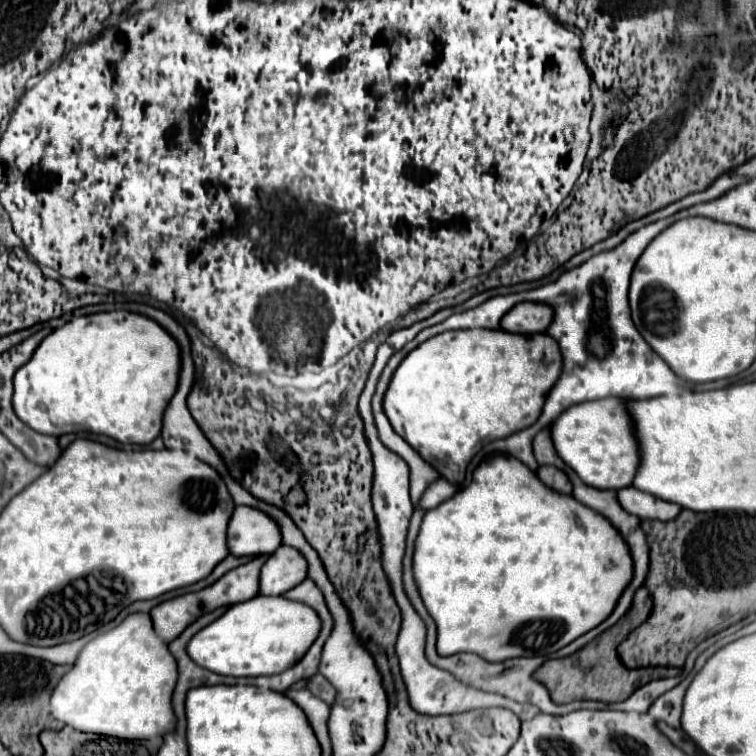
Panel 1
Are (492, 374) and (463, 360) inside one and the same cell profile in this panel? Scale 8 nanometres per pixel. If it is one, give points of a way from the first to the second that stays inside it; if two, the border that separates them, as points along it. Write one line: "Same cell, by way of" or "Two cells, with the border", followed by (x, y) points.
Same cell, by way of (478, 360)

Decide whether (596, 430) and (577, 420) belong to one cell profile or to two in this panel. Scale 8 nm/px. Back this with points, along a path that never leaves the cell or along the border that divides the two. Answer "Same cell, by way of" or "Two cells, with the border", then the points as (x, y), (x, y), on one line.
Same cell, by way of (590, 418)

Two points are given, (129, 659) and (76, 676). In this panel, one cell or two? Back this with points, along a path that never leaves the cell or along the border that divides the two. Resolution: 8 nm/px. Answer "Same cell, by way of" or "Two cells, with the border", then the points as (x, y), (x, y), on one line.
Same cell, by way of (103, 671)

